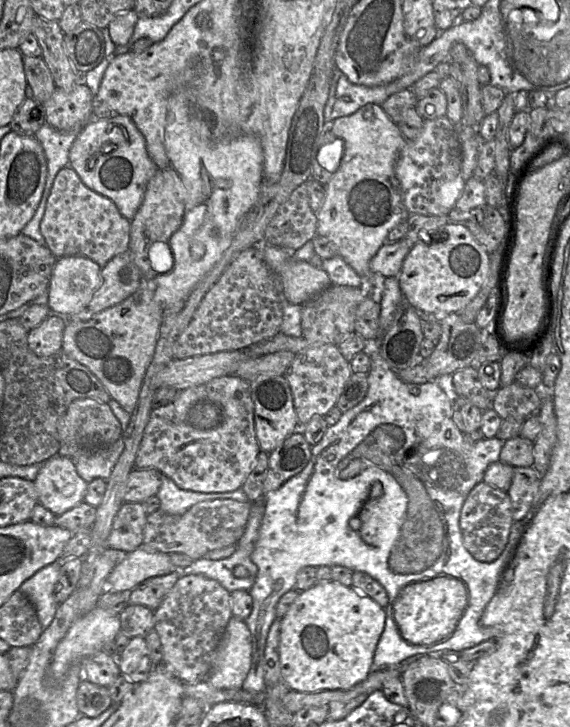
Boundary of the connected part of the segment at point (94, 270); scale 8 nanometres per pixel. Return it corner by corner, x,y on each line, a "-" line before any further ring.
83,256
58,258
48,287
51,312
67,317
82,311
101,285
101,270

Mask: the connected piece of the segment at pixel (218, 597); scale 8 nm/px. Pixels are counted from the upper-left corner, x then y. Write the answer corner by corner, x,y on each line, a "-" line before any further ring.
200,574
181,575
154,611
154,629
163,651
162,665
182,683
207,681
212,654
232,616
230,592
219,582

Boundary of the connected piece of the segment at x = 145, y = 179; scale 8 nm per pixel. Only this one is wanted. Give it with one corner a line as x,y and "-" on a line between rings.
122,114
87,122
70,148
69,166
86,187
110,199
129,221
140,208
146,186
158,170
148,155
143,134
130,117

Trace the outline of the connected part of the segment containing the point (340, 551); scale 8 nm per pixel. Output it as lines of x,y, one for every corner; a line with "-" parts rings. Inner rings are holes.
379,339
369,344
369,355
371,358
370,370
368,372
368,390
365,398
355,407
342,413
339,421
333,426
328,426
323,438
312,446
311,458
306,467
295,476
288,479
277,490
264,495
264,516
259,529
258,539
251,554
251,560
258,567
255,582
249,593
252,596
253,608
251,614
244,620
251,633
252,661
249,672
243,682
242,688
246,691
264,693
264,652
269,629
277,618
276,607
279,599
289,590
295,589
297,575
306,566
343,566
351,571
364,572
377,580
388,594
388,604
385,607
386,619
383,632
375,648
372,671
382,671
397,667
406,661
411,661
423,654
442,654
445,651
460,652
473,647
481,642
495,639
498,635
497,629
482,626
480,618
486,606
495,595
501,575
509,562
509,554
520,539
522,521
513,521
508,542
500,556
492,562
480,562
474,559
464,546
464,539
460,529
460,512
470,491
481,481
487,467
500,460
500,452
505,440
496,436
493,438
482,438
481,441
470,444
464,434
457,428
453,421
453,396
448,395
437,381
429,381
423,384
412,384
402,381
397,373
393,371
379,353
-
379,481
383,486
383,495
379,498
371,498
371,484
-
356,516
361,521
359,531
349,526
349,520

